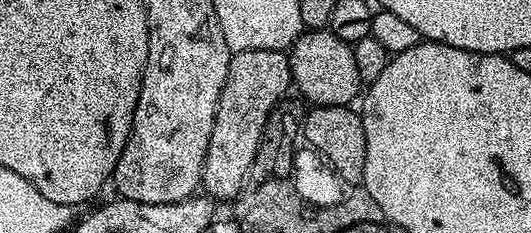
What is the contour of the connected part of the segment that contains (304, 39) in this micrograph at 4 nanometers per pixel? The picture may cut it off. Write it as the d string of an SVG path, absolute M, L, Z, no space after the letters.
M328 29L308 30L300 35L294 41L290 48L289 66L292 71L291 83L296 89L309 101L312 106L350 106L353 99L360 94L363 84L360 79L359 69L355 61L355 55L352 46L343 40L339 40L335 34Z

